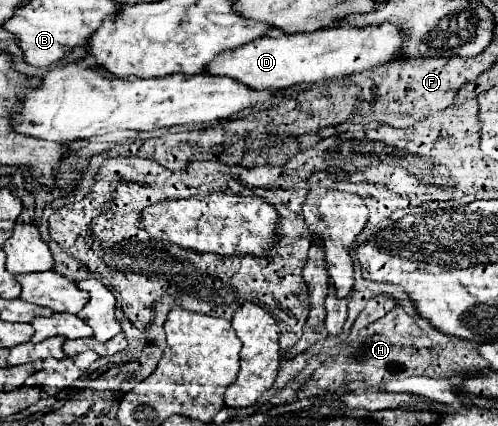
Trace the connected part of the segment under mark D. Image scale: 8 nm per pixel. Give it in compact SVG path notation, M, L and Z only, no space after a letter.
M393 24L367 28L329 28L307 34L281 34L275 38L257 38L235 50L221 52L207 64L205 74L229 76L253 90L281 90L293 84L315 84L319 80L341 78L355 72L387 64L397 58L403 32Z

